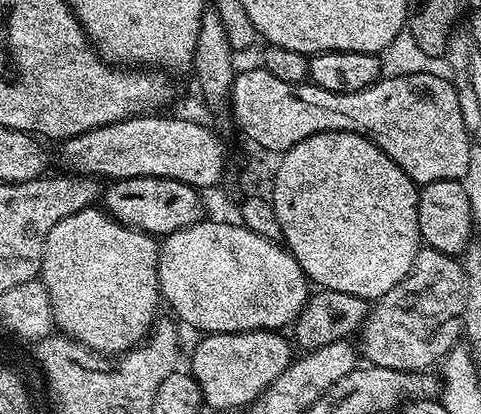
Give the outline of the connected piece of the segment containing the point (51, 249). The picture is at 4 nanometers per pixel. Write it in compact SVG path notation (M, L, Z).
M99 206L62 217L46 237L38 276L50 297L55 330L101 356L120 357L140 346L157 322L156 310L162 307L156 273L159 260L153 236L122 225Z

